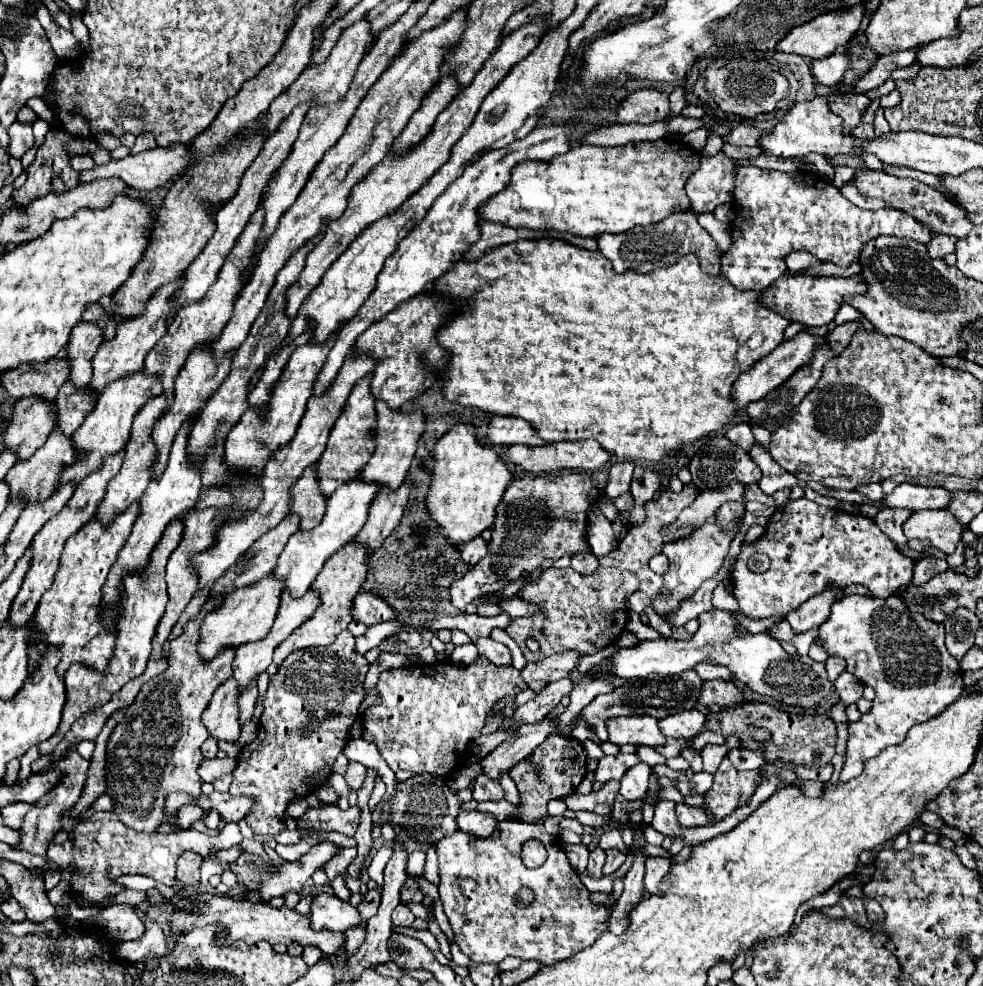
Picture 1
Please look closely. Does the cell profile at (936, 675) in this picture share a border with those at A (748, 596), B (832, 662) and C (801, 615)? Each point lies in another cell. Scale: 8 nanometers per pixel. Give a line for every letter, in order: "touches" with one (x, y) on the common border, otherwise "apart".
A: touches (883, 597)
B: touches (842, 659)
C: touches (830, 609)

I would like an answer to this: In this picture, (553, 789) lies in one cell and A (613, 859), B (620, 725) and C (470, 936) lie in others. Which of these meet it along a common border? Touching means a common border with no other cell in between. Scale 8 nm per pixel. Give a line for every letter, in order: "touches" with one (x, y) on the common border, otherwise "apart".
A: apart
B: apart
C: touches (524, 820)

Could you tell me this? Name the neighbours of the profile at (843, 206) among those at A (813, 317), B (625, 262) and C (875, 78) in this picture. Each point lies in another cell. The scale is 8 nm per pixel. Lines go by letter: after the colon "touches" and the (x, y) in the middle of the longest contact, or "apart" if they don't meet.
A: touches (771, 284)
B: touches (721, 263)
C: apart

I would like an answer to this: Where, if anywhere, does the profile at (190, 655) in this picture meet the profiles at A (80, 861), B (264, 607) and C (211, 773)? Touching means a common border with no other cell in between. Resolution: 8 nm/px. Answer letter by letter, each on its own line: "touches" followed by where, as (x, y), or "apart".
A: touches (121, 821)
B: touches (199, 633)
C: touches (198, 772)

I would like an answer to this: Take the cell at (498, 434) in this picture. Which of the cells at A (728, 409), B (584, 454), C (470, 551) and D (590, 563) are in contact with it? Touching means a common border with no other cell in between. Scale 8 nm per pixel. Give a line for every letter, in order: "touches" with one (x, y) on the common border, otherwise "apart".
A: touches (526, 421)
B: touches (525, 444)
C: apart
D: apart

